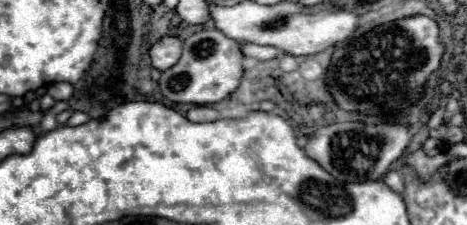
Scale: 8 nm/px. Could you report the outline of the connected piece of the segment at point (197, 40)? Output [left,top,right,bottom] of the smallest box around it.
[158,29,244,105]

